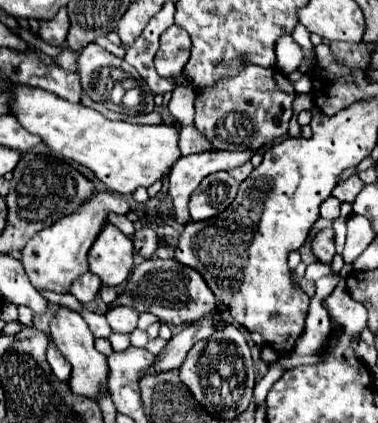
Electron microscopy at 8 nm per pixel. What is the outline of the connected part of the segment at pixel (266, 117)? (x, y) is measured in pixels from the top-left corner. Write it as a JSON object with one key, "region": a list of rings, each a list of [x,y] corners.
{"region":[[[247,65],[233,79],[223,79],[197,93],[195,97],[195,129],[211,143],[213,149],[261,149],[283,137],[293,115],[291,103],[295,89],[279,69],[263,69]]]}

